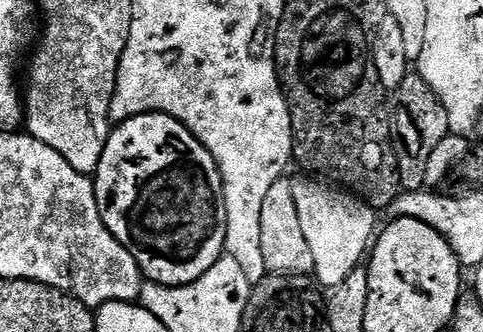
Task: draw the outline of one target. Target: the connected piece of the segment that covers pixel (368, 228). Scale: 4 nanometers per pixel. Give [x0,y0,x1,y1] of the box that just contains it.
[292,177,377,289]

